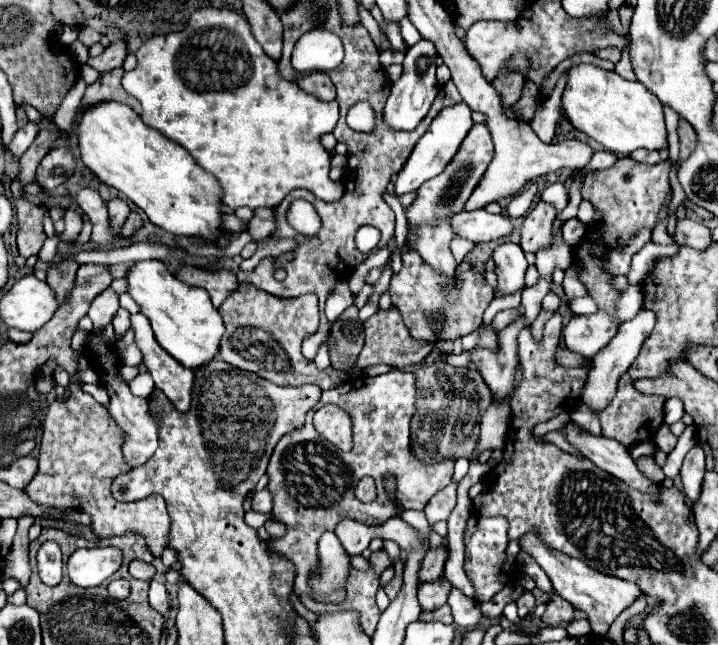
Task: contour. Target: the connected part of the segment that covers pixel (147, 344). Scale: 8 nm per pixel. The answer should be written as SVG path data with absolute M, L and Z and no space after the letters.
M140 313L130 317L134 329L134 343L142 351L142 365L152 375L156 389L160 389L178 411L186 413L190 407L194 371L180 365L170 353L166 353L154 339L148 319Z

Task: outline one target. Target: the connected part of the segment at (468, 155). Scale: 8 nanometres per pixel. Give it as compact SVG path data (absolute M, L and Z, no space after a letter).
M474 125L470 129L470 133L466 135L466 139L462 141L462 145L460 145L458 153L454 155L454 159L446 165L446 169L440 175L436 175L434 179L428 179L418 189L418 197L406 213L408 227L410 227L408 239L412 241L412 249L418 251L422 255L422 259L436 273L440 273L450 287L456 281L456 267L458 267L454 255L448 249L448 245L454 237L452 227L450 227L450 217L452 217L452 213L462 211L462 205L472 195L474 187L480 183L484 171L488 169L488 165L492 161L492 147L484 145L484 143L492 143L488 127L486 125Z

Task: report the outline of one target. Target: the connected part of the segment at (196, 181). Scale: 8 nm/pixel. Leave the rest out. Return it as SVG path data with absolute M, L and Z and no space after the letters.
M102 101L78 113L76 123L82 163L98 181L116 187L126 199L136 203L160 229L214 241L220 231L220 185L200 169L192 155L158 129L142 123L140 115L118 101Z

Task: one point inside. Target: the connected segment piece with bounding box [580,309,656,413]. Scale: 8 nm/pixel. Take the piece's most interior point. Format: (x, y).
(607, 367)

